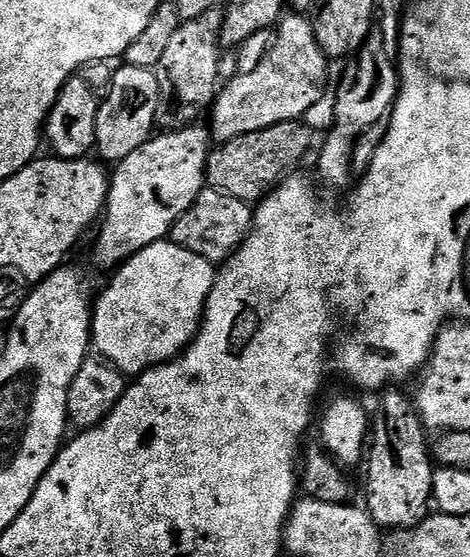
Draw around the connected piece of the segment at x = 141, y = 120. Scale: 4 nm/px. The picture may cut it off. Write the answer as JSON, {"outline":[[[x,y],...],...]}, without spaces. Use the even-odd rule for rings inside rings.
{"outline":[[[128,64],[122,68],[114,70],[111,90],[108,97],[101,101],[97,115],[97,153],[104,162],[110,163],[121,162],[133,155],[133,151],[151,140],[157,129],[155,116],[159,110],[159,92],[154,72]]]}

